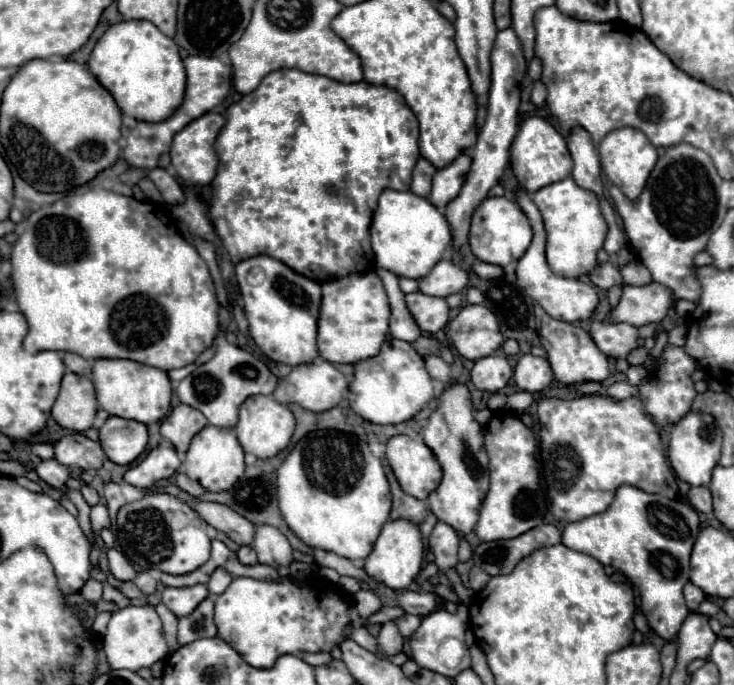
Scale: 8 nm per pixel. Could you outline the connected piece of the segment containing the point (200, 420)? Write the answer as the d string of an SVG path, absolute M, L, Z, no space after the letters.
M179 404L171 410L167 418L161 420L161 436L169 440L177 448L177 452L185 452L189 448L191 438L205 426L207 418L203 418L199 410L187 404Z

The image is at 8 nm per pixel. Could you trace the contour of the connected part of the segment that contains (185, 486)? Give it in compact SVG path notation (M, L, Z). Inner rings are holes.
M179 472L179 476L176 477L176 484L181 488L181 490L184 490L189 494L195 494L195 496L201 496L201 494L205 492L203 486L199 486L199 482L195 482L195 480L191 480L191 478L183 480L181 472Z

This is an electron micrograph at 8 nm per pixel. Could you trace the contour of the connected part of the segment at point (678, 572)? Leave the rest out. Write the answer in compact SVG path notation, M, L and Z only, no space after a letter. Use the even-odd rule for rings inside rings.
M619 486L611 506L563 530L563 544L613 566L639 588L641 608L649 626L665 640L675 640L689 608L681 588L689 582L689 556L699 534L697 512L677 500L647 494L635 486Z

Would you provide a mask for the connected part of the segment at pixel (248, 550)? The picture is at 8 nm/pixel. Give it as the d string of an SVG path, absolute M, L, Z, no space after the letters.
M241 546L237 550L237 560L241 564L245 564L245 566L251 566L251 564L257 564L257 554L255 554L255 550L251 546Z

